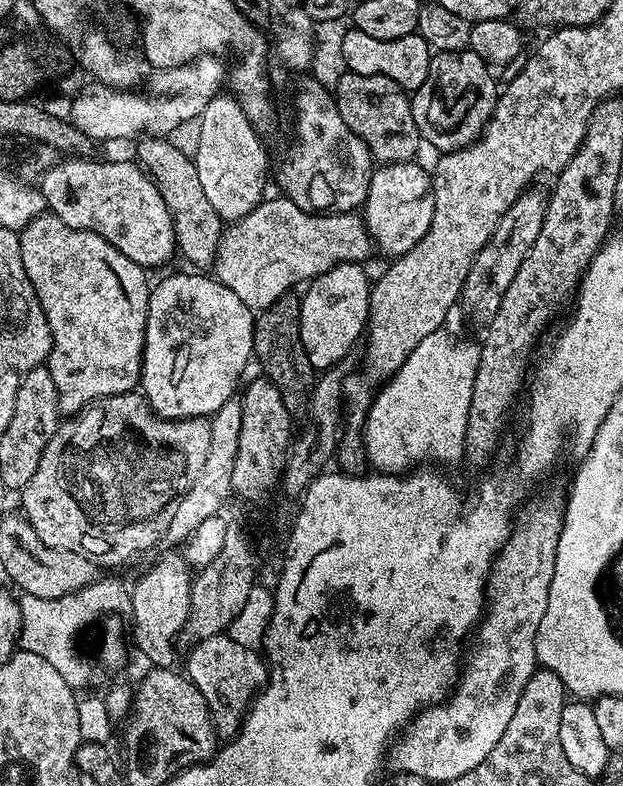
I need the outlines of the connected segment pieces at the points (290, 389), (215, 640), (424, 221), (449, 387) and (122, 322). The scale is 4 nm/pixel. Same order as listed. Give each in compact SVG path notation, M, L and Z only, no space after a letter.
M289 294L274 301L268 309L259 313L254 320L252 351L255 363L264 367L263 375L278 388L289 413L296 414L300 407L307 405L314 383L314 369L306 358L306 350L300 337L300 301Z
M226 634L214 635L198 641L187 653L186 675L196 696L206 698L206 706L212 715L212 724L224 740L235 736L242 721L242 707L248 706L257 693L268 683L268 665L257 649L238 646L234 638Z
M412 160L377 167L362 206L363 212L373 240L388 258L404 256L422 240L433 221L433 190L429 171Z
M448 330L426 334L410 358L377 391L364 419L364 455L380 474L404 474L417 466L444 466L464 454L472 387L480 361L480 344L455 340Z
M51 214L34 218L34 222L19 233L19 238L26 278L30 278L34 294L50 326L52 349L46 367L50 378L54 378L54 390L58 390L61 413L75 414L105 396L133 391L140 383L140 361L144 358L144 335L148 321L150 280L148 284L144 277L147 276L145 269L130 262L130 258L110 246L106 238L66 226L62 218Z

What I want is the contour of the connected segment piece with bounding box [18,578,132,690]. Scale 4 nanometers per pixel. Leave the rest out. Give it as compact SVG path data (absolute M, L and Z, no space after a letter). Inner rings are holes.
M116 578L91 581L86 588L58 599L36 598L33 595L22 594L19 601L22 614L19 649L45 659L74 690L88 687L96 678L93 664L80 655L76 642L79 634L96 620L98 622L109 616L118 616L121 615L120 612L129 613L132 606L129 585L126 586Z

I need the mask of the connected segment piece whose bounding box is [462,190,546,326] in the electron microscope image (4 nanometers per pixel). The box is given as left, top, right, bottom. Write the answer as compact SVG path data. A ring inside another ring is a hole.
M525 190L514 203L502 214L494 234L482 246L482 250L474 258L470 266L470 274L464 283L462 304L468 307L468 312L480 323L487 325L492 315L502 306L502 294L514 282L514 274L518 274L518 266L522 266L522 258L530 254L530 246L534 246L534 238L538 238L538 230L542 230L546 209L545 193Z

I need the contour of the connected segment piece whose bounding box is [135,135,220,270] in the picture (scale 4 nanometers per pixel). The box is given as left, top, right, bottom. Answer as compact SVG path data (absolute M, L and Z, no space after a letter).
M147 135L135 145L136 156L141 168L152 177L174 221L174 234L176 235L176 250L182 257L185 256L191 267L196 270L204 268L216 259L216 251L220 239L216 237L216 220L220 217L218 210L206 202L206 194L202 190L202 182L198 182L198 170L193 157L188 156L180 148L172 145L168 138Z

